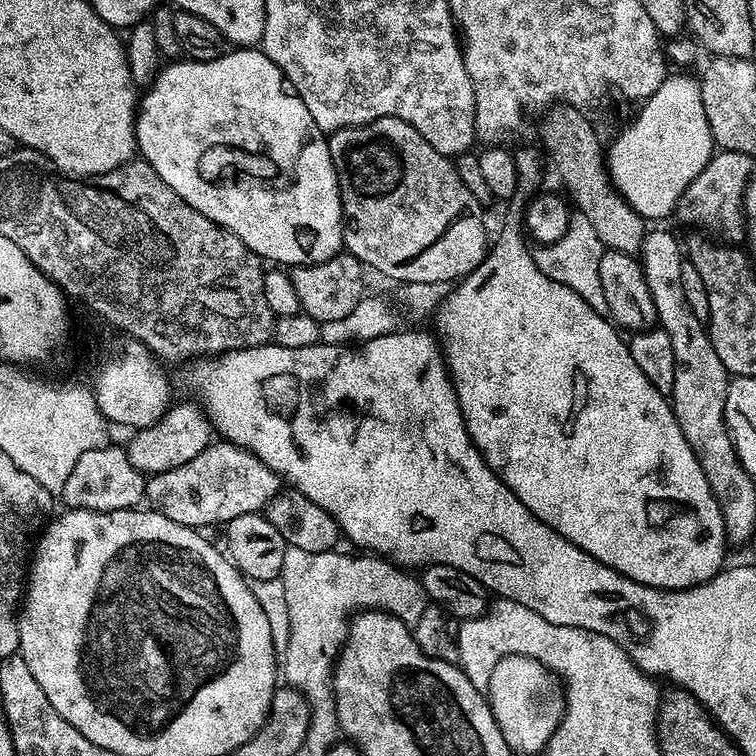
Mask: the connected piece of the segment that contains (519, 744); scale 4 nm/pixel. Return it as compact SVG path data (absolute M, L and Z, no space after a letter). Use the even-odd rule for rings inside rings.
M509 654L501 658L490 674L486 689L492 713L513 753L543 753L566 713L566 688L561 677L542 660Z

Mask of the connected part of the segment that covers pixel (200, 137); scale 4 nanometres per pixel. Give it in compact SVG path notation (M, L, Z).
M240 46L235 50L225 51L217 60L169 63L161 67L156 79L145 92L148 93L145 96L143 93L136 114L136 146L139 155L156 171L158 178L162 178L162 182L166 182L166 186L170 186L170 190L174 190L174 194L181 196L190 207L206 214L206 218L221 224L226 230L230 230L257 256L265 261L277 260L280 263L277 265L280 266L321 264L344 248L344 211L334 162L328 153L328 136L318 126L318 122L314 122L314 114L306 110L306 102L302 102L300 96L286 87L279 66L259 47Z

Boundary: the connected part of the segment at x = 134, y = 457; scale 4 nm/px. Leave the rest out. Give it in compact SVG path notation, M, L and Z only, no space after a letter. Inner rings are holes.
M173 403L159 420L135 429L129 435L132 437L126 443L126 451L135 468L145 474L174 470L174 466L182 466L182 462L198 458L198 454L208 448L214 436L213 429L203 411L195 403L192 404Z

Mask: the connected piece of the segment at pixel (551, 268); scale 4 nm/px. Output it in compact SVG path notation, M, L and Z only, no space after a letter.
M581 212L571 213L568 228L557 240L545 243L535 249L536 265L546 278L554 282L562 282L562 286L570 286L574 294L578 294L587 302L595 312L607 313L606 294L602 294L602 278L598 275L598 266L602 262L605 254L605 246L594 234L594 226L590 226Z

